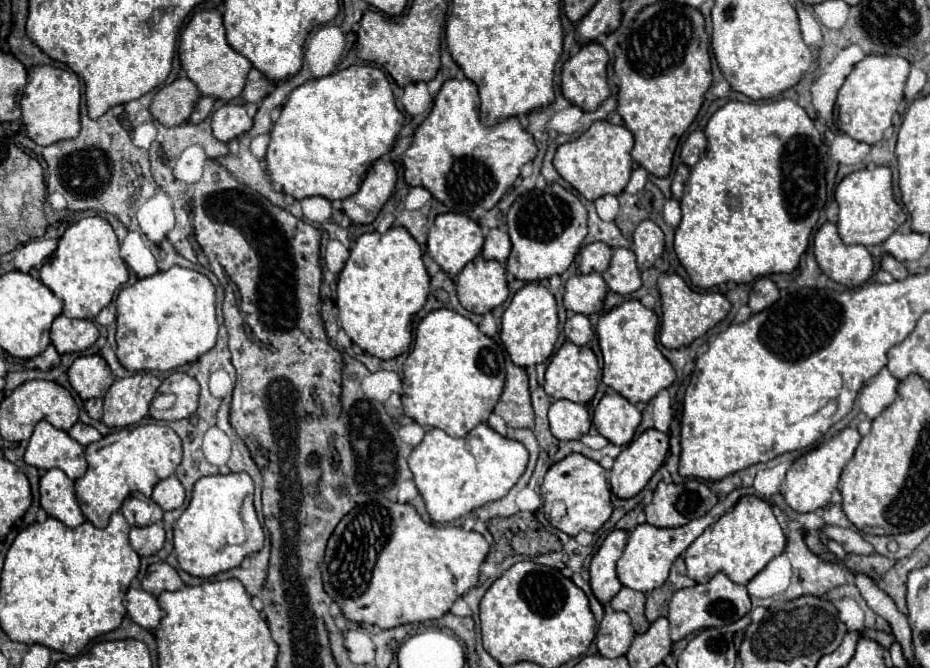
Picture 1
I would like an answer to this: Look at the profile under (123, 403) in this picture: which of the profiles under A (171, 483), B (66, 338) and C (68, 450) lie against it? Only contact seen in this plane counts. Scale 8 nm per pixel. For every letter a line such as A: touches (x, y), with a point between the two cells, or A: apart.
A: apart
B: apart
C: apart

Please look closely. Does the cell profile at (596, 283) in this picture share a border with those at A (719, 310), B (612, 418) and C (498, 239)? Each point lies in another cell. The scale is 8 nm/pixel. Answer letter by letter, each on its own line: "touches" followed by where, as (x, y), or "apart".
A: apart
B: apart
C: apart

